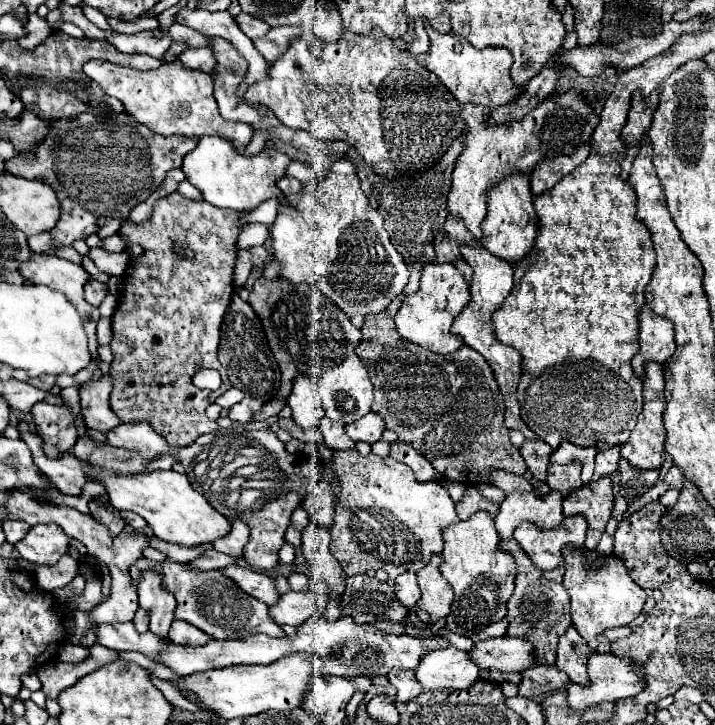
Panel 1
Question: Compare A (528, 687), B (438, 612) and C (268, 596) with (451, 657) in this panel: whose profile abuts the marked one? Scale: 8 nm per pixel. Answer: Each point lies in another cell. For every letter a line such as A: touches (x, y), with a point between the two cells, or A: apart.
A: apart
B: apart
C: apart

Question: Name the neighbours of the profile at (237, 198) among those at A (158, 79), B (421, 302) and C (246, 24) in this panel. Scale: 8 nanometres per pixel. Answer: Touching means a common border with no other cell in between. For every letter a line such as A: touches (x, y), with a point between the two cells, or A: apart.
A: touches (222, 138)
B: apart
C: apart

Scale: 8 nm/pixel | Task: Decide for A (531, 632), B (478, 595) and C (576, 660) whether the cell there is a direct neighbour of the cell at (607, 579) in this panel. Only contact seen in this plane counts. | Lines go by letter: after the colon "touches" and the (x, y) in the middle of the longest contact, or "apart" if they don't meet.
A: touches (569, 602)
B: apart
C: touches (581, 636)

